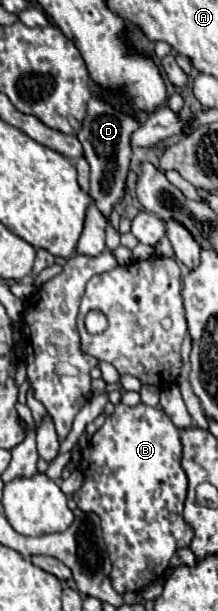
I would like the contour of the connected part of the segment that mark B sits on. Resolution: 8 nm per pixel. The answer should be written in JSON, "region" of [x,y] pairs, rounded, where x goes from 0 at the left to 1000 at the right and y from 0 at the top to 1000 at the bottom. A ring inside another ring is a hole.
{"region":[[[532,661],[514,681],[486,684],[468,700],[440,704],[404,733],[376,736],[358,769],[385,776],[385,795],[339,809],[339,822],[385,838],[431,838],[468,851],[477,887],[505,903],[514,959],[569,969],[642,969],[661,959],[706,953],[780,926],[780,913],[817,897],[844,897],[890,881],[881,864],[835,848],[844,815],[862,802],[862,782],[826,763],[835,723],[826,704],[780,694],[780,684],[734,671],[670,661],[578,664]]]}

